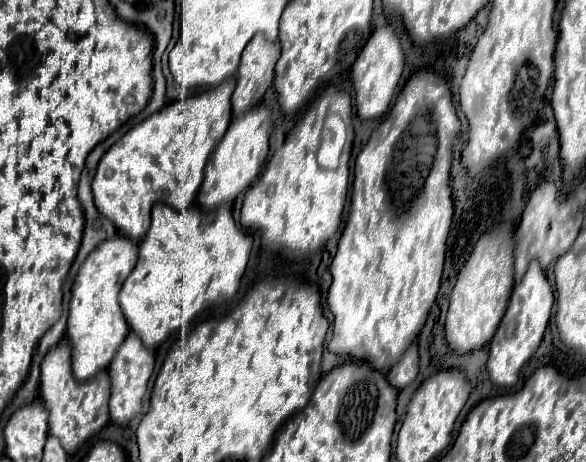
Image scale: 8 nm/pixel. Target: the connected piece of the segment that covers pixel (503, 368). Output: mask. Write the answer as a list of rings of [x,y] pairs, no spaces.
[[[532,260],[522,282],[514,286],[506,314],[504,314],[504,318],[502,318],[502,322],[500,322],[492,342],[490,342],[490,356],[488,356],[486,368],[488,368],[492,384],[514,386],[518,382],[520,368],[530,360],[530,356],[536,352],[536,348],[542,342],[544,330],[546,330],[548,320],[550,320],[552,304],[554,304],[552,286],[548,284],[538,260]]]

